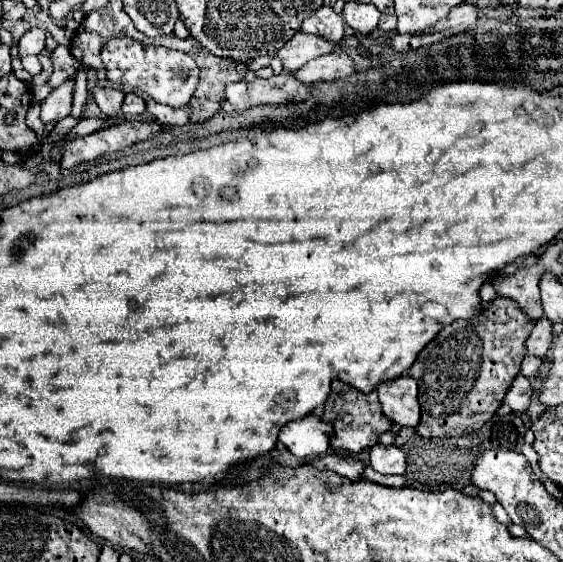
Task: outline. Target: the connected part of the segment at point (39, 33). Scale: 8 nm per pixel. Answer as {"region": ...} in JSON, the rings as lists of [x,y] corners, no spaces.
{"region":[[[30,28],[18,42],[18,52],[20,56],[30,56],[30,54],[40,54],[44,50],[44,30],[40,28]]]}

